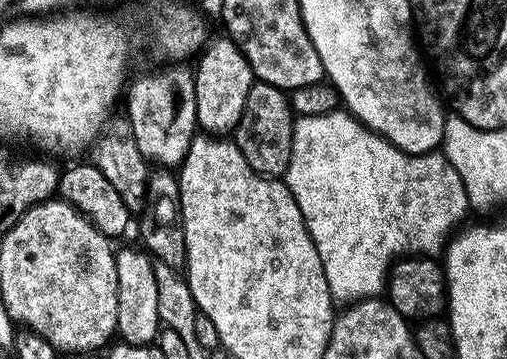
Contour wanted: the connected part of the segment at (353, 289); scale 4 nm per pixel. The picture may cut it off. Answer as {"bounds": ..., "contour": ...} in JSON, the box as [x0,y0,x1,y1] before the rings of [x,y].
{"bounds":[284,110,470,302],"contour":[[[345,110],[322,112],[319,116],[299,115],[295,119],[292,158],[288,162],[284,183],[290,187],[292,198],[296,198],[296,206],[300,206],[300,214],[308,226],[308,234],[312,238],[312,242],[316,246],[316,254],[320,254],[320,262],[324,266],[324,278],[328,278],[330,295],[338,302],[357,302],[381,297],[386,286],[386,277],[390,271],[391,264],[399,258],[409,257],[411,254],[421,254],[423,257],[430,258],[435,254],[441,253],[448,237],[459,227],[457,224],[461,222],[462,215],[468,212],[470,208],[470,203],[464,190],[464,182],[460,182],[460,174],[456,174],[456,170],[446,161],[446,157],[441,151],[435,150],[421,154],[402,152],[389,140],[379,136],[377,132],[371,132],[366,125],[361,124],[359,120]]]}

